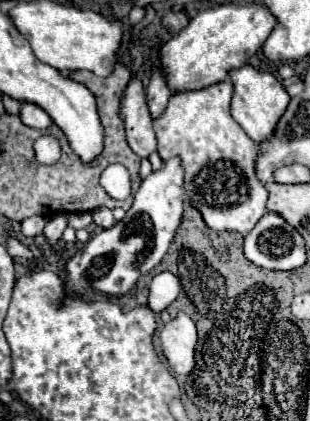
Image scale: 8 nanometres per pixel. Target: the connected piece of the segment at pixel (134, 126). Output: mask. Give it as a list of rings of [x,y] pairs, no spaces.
[[[131,80],[125,90],[121,116],[127,130],[127,142],[139,158],[149,158],[157,150],[155,132],[151,128],[151,116],[145,102],[145,92],[139,80]]]

